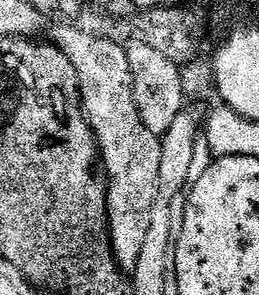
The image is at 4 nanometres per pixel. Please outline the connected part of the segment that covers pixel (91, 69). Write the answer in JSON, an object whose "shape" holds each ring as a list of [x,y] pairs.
{"shape":[[[69,23],[54,24],[57,26],[55,26],[49,34],[47,34],[47,37],[52,44],[59,46],[59,48],[62,49],[67,56],[69,56],[71,63],[77,71],[77,78],[81,84],[81,100],[83,102],[85,115],[89,119],[89,124],[93,126],[93,133],[96,134],[97,143],[101,147],[101,160],[109,182],[109,234],[113,238],[113,254],[117,257],[117,266],[121,272],[126,275],[132,275],[135,271],[135,267],[139,263],[139,255],[143,252],[143,246],[147,240],[147,231],[151,231],[151,219],[153,218],[155,203],[157,202],[157,196],[159,195],[159,183],[161,182],[160,164],[163,163],[161,137],[149,129],[148,125],[145,123],[145,118],[141,115],[140,108],[138,108],[135,104],[135,70],[132,61],[129,59],[126,46],[116,45],[115,43],[107,40],[105,37],[98,37],[96,33],[84,32],[78,28],[78,26],[77,30],[75,26],[65,24]]]}

